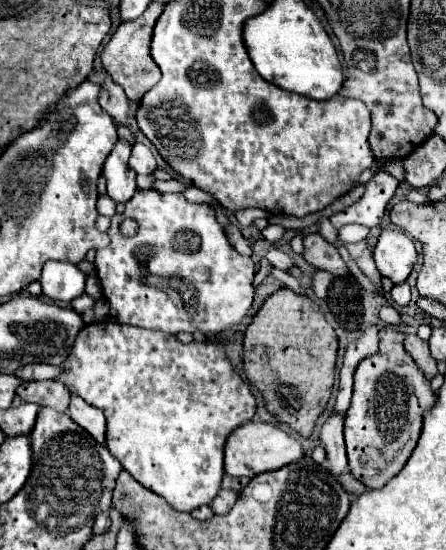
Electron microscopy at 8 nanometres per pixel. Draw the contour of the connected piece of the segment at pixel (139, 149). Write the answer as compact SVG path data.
M136 142L130 156L130 168L136 174L152 174L156 170L156 158L150 152L150 148L142 142Z

